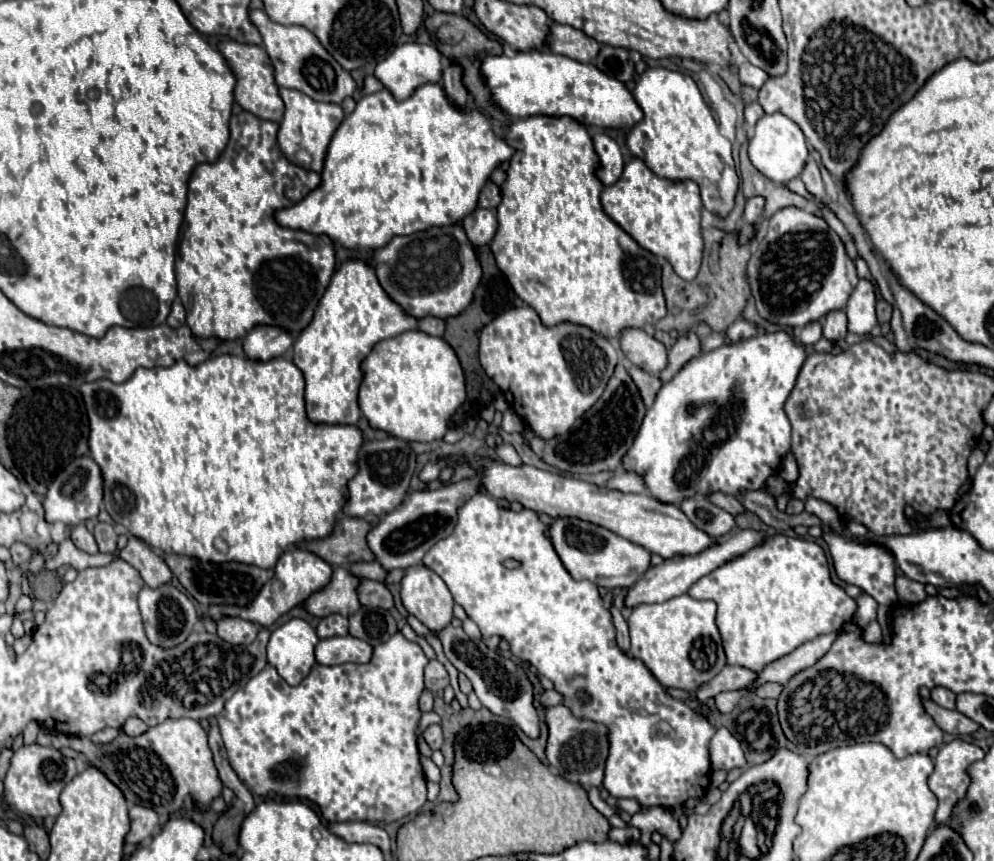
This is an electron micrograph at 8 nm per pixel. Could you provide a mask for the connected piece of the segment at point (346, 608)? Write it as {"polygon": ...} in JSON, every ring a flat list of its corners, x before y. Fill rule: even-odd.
{"polygon":[[334,567,332,583,324,591,312,595,312,599,308,599,304,607,318,617,328,617,334,613,350,617,362,607,358,597,358,585,360,577,352,575,348,567]]}

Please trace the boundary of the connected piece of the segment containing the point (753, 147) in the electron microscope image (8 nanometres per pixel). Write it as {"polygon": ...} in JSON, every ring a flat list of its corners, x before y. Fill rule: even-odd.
{"polygon":[[774,113,774,115,764,115,760,123,756,123,756,133,750,139,748,155,754,167,760,173,764,173,768,179,778,183,788,183,800,177,800,173,804,171,804,165,808,159,808,143,804,133,792,119,788,119,782,113]]}

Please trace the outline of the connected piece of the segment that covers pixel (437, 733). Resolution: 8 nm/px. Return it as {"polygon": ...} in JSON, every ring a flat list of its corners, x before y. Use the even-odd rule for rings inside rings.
{"polygon":[[428,725,424,731,424,739,428,741,428,745,436,751,442,747,442,727,440,725]]}

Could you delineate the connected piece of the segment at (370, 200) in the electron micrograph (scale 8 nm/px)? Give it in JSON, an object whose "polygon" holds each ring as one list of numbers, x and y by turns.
{"polygon":[[426,83,404,101,382,89,364,95,334,133,322,171,322,185,294,207,278,211,276,219,288,229,324,233,348,249,380,249,392,235,412,235,428,227,460,223,478,207,480,191,492,171,512,155,514,149,494,135,492,121,476,109,454,105,440,83]]}

